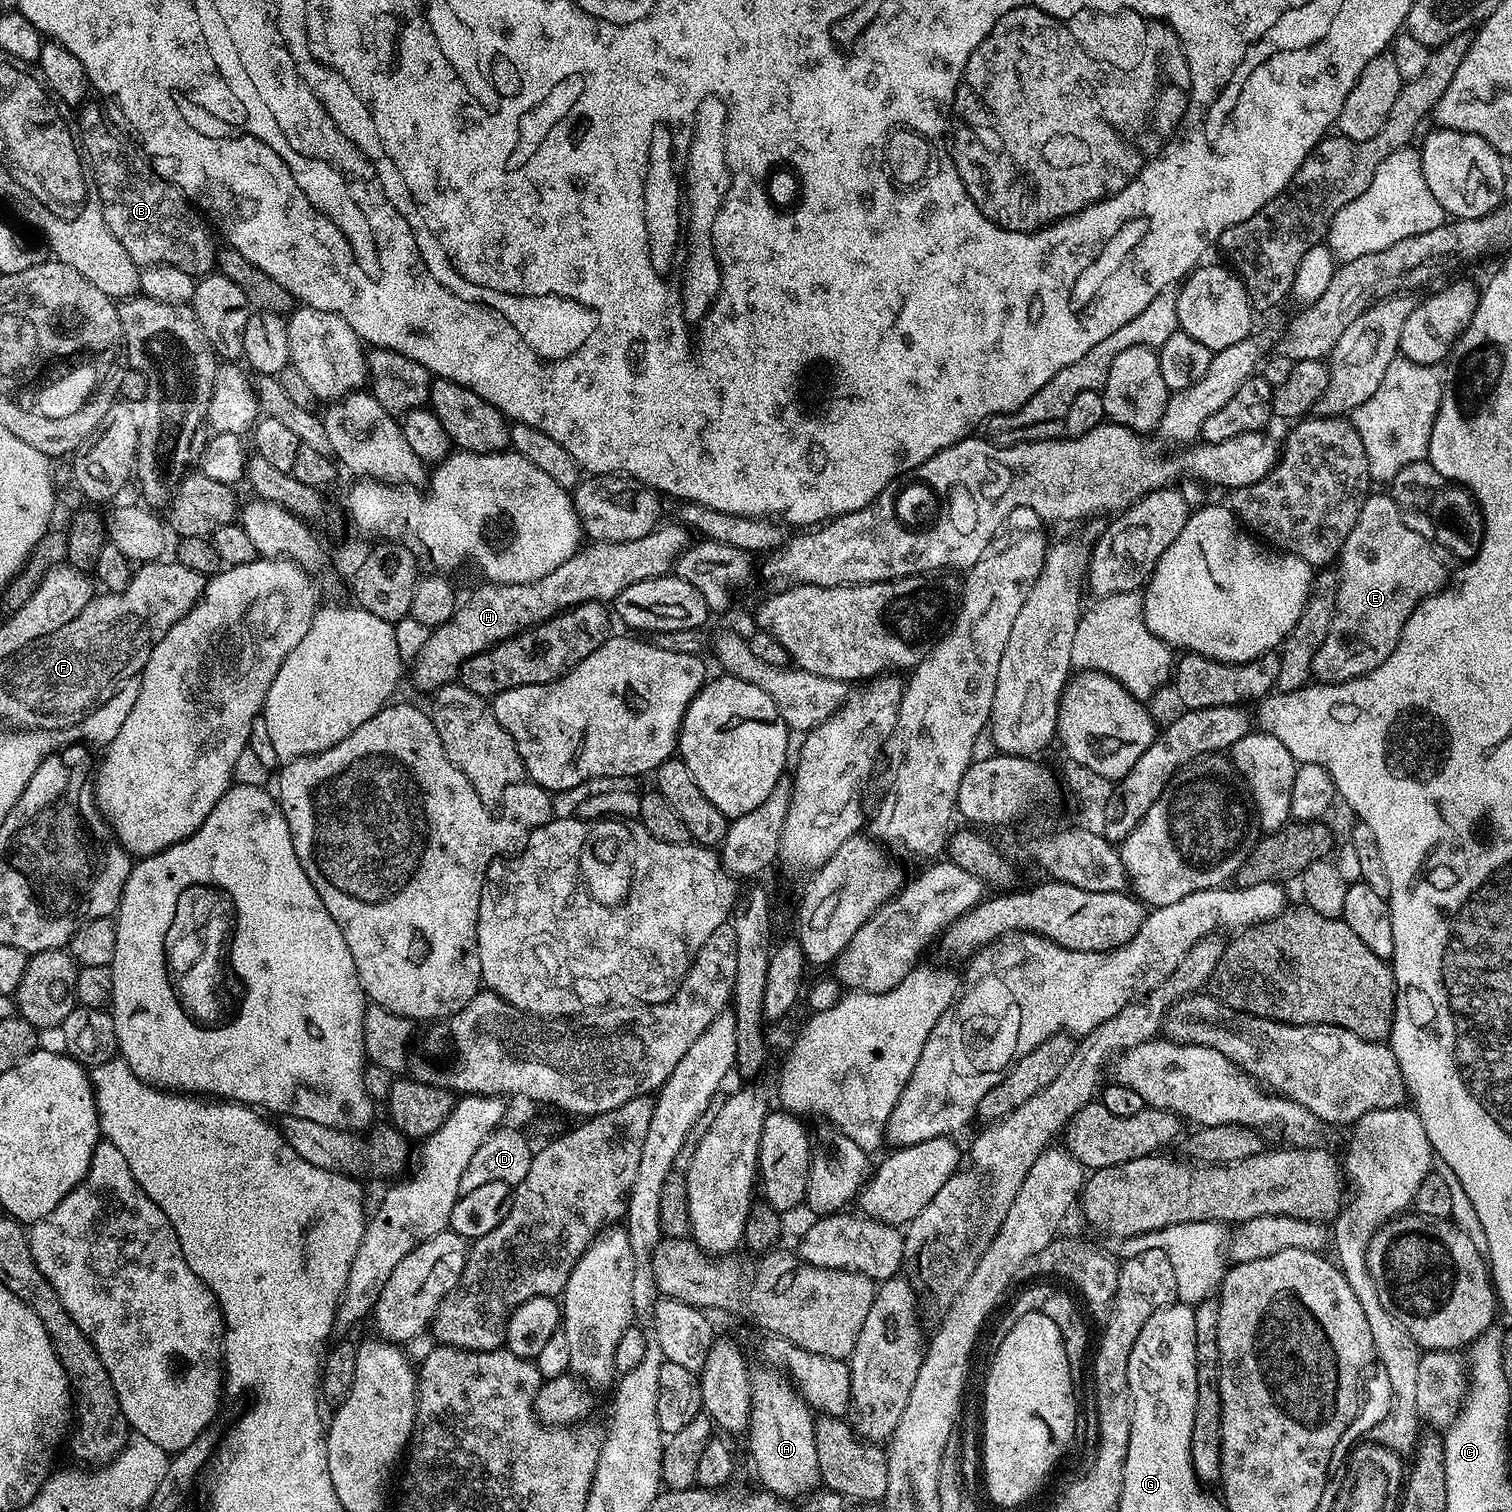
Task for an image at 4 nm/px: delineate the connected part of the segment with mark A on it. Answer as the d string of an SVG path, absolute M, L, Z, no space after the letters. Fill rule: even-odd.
M775 1367L751 1369L752 1377L752 1409L748 1419L748 1452L752 1455L752 1464L756 1467L756 1476L767 1491L786 1500L795 1501L807 1497L821 1487L820 1467L818 1466L818 1450L816 1449L816 1420L813 1409L797 1392L795 1384L787 1375L781 1374Z

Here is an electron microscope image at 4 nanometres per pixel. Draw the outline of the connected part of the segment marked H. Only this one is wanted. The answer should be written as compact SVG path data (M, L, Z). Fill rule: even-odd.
M679 522L661 523L646 538L634 538L634 542L588 542L581 547L579 552L575 552L562 566L557 566L555 570L550 570L550 574L545 574L534 582L522 582L521 584L490 584L481 583L481 588L476 588L468 596L468 601L461 603L452 615L452 620L442 626L431 629L426 644L422 646L414 660L410 664L410 676L412 680L427 694L435 693L437 688L442 688L453 683L459 677L460 667L463 666L471 656L482 654L488 648L493 648L495 644L500 644L503 640L508 640L511 636L516 636L525 628L532 628L535 624L541 624L543 620L549 620L552 616L562 612L567 612L569 608L584 604L586 602L615 601L616 595L626 586L634 586L634 582L649 580L655 576L665 575L669 568L675 563L677 556L689 547L689 529Z

